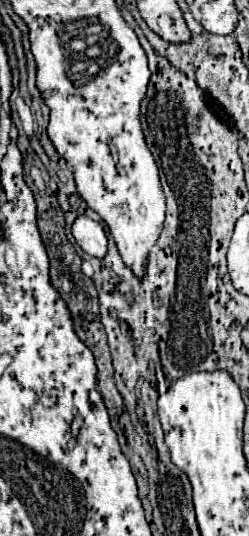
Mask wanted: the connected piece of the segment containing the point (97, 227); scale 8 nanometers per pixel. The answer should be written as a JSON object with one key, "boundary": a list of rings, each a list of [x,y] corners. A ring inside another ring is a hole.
{"boundary":[[[80,215],[76,217],[74,225],[72,225],[72,235],[76,239],[76,243],[82,247],[82,251],[86,251],[92,257],[104,257],[106,255],[106,233],[104,227],[100,223],[96,223],[94,219]]]}

